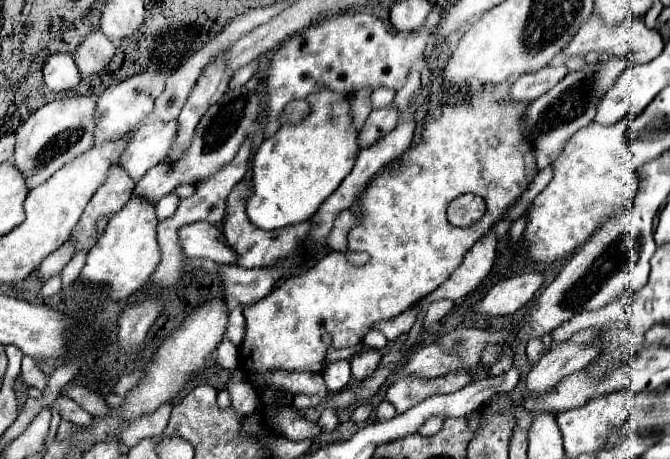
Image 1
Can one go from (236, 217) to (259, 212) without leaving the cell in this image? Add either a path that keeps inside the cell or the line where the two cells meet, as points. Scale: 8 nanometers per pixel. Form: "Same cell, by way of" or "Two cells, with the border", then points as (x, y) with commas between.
Two cells, with the border (249, 180), (252, 193), (248, 196), (245, 211), (251, 223), (259, 227), (259, 229), (275, 230), (310, 220)

